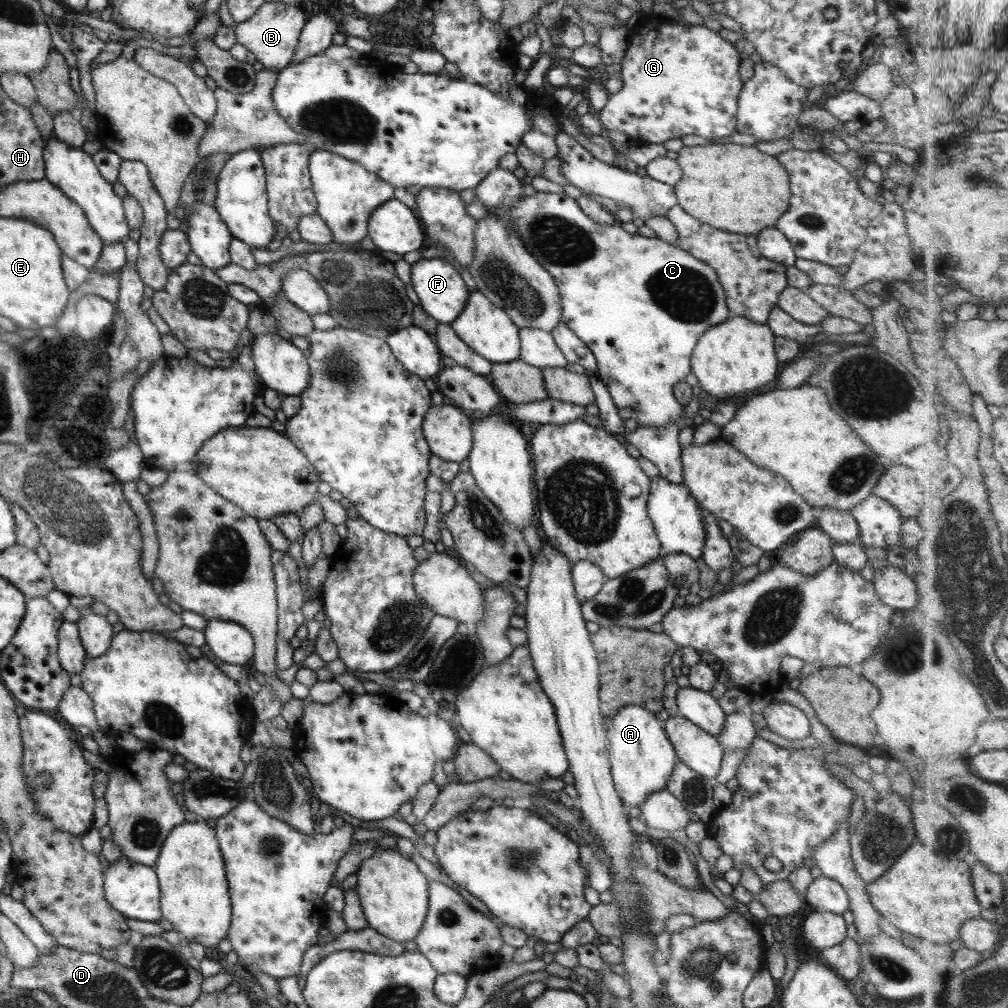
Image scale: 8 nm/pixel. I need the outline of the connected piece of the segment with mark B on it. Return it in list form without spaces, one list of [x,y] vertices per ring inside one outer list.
[[[265,1],[256,14],[252,15],[252,18],[246,22],[237,23],[235,27],[236,43],[254,53],[256,61],[264,66],[264,70],[276,70],[280,73],[292,63],[292,58],[296,54],[300,31],[306,24],[304,15],[301,7]]]

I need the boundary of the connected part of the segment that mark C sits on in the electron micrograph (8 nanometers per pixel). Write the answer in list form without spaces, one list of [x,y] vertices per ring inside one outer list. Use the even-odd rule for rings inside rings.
[[[537,192],[536,195],[523,196],[513,202],[513,206],[508,206],[508,214],[510,224],[515,226],[528,252],[554,277],[561,296],[562,322],[568,325],[568,328],[594,353],[597,360],[595,374],[607,386],[614,404],[618,407],[620,418],[623,421],[633,418],[640,427],[648,425],[661,427],[674,421],[681,421],[684,406],[676,400],[674,385],[684,382],[686,375],[691,372],[691,356],[694,347],[705,331],[712,326],[728,321],[728,317],[732,315],[731,310],[727,307],[725,290],[719,281],[717,272],[676,244],[666,243],[658,237],[650,238],[638,233],[628,233],[622,229],[620,222],[604,225],[594,222],[587,214],[584,214],[577,200],[565,192],[560,194]]]

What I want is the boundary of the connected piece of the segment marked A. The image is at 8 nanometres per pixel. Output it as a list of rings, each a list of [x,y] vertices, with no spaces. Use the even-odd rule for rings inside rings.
[[[629,704],[621,708],[610,720],[607,734],[611,773],[618,798],[627,808],[640,808],[650,794],[665,788],[680,760],[665,735],[662,722],[654,712],[642,706]]]

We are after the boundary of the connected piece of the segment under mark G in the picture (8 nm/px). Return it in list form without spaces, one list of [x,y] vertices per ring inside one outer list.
[[[648,22],[638,23],[634,36],[629,38],[629,46],[622,60],[620,76],[622,90],[608,97],[606,106],[600,110],[601,126],[626,134],[630,144],[663,144],[672,138],[682,138],[688,134],[702,136],[709,141],[727,141],[737,131],[737,104],[743,82],[740,77],[740,56],[733,44],[723,40],[719,31],[700,25],[658,24],[648,30]]]

